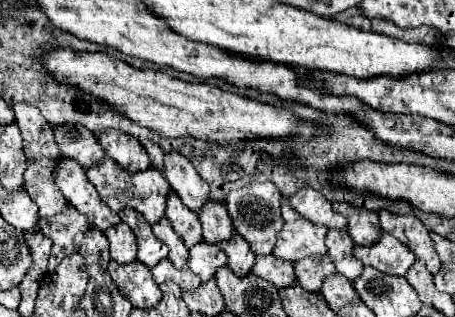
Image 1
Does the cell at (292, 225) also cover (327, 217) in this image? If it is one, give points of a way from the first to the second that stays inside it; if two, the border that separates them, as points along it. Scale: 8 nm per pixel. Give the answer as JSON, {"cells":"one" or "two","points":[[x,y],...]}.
{"cells":"two","points":[[288,199],[290,206],[297,213],[300,213],[311,223],[322,225],[328,230]]}

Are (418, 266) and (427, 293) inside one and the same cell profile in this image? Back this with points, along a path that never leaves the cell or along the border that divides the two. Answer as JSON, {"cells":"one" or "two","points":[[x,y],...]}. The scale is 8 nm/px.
{"cells":"one","points":[[424,274]]}

